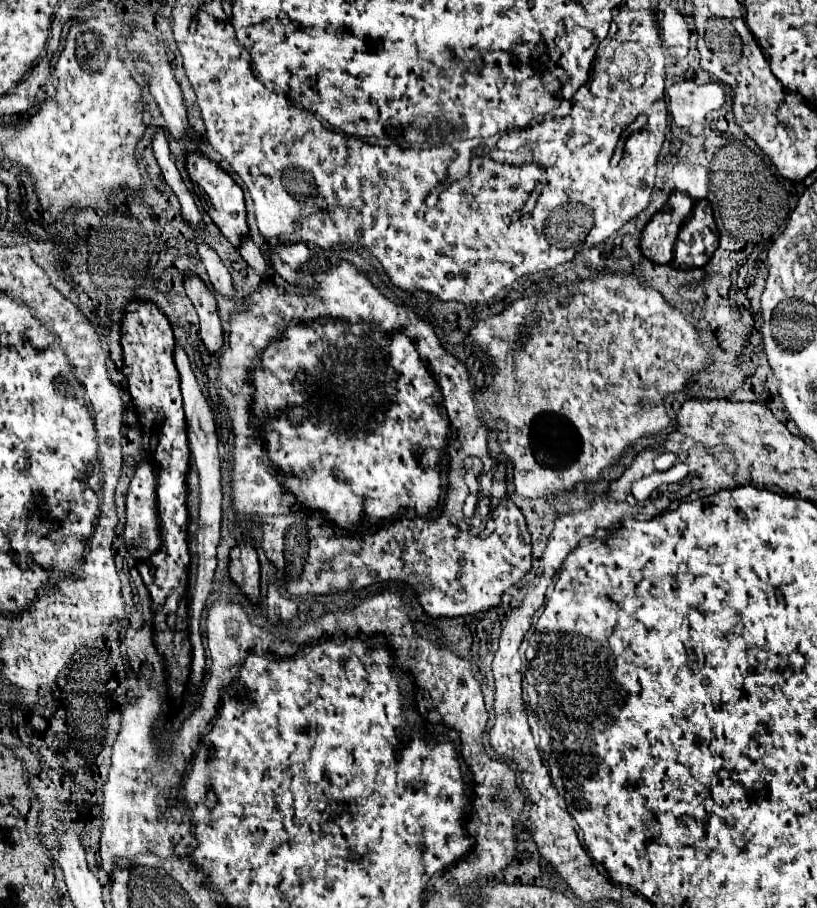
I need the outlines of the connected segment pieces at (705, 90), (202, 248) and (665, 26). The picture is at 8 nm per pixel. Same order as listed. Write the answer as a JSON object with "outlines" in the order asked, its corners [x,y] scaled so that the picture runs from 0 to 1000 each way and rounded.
{"outlines":[[[[830,90],[818,97],[818,121],[830,139],[862,134],[864,126],[886,117],[889,97],[881,90],[854,95],[849,90]]],[[[242,264],[242,278],[245,278],[245,284],[247,284],[252,297],[255,297],[262,322],[267,322],[277,328],[286,328],[289,319],[286,319],[286,313],[284,313],[284,304],[277,297],[277,293],[272,291],[272,286],[267,284],[267,280],[259,273],[255,273],[247,264]]],[[[815,7],[815,11],[813,11],[808,37],[810,37],[810,44],[842,44],[842,40],[845,40],[842,26],[825,7]]]]}

